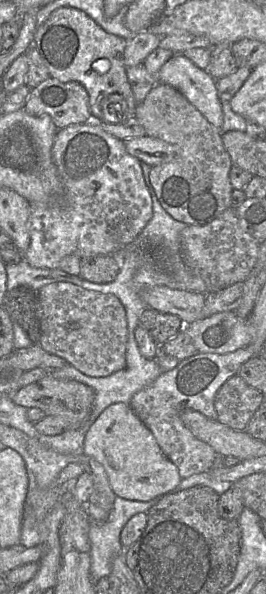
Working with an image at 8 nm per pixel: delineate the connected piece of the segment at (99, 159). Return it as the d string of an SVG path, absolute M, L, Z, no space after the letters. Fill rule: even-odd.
M98 122L71 124L58 129L52 146L52 159L65 190L65 202L58 206L29 203L30 245L23 254L24 260L34 268L56 269L68 255L81 258L112 255L137 239L153 216L152 200L141 161L127 152L123 140L105 132Z

